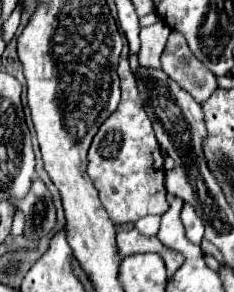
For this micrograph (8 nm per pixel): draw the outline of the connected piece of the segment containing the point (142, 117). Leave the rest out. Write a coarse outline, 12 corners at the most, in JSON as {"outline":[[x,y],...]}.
{"outline":[[129,59],[87,173],[113,221],[169,209],[165,169]]}

